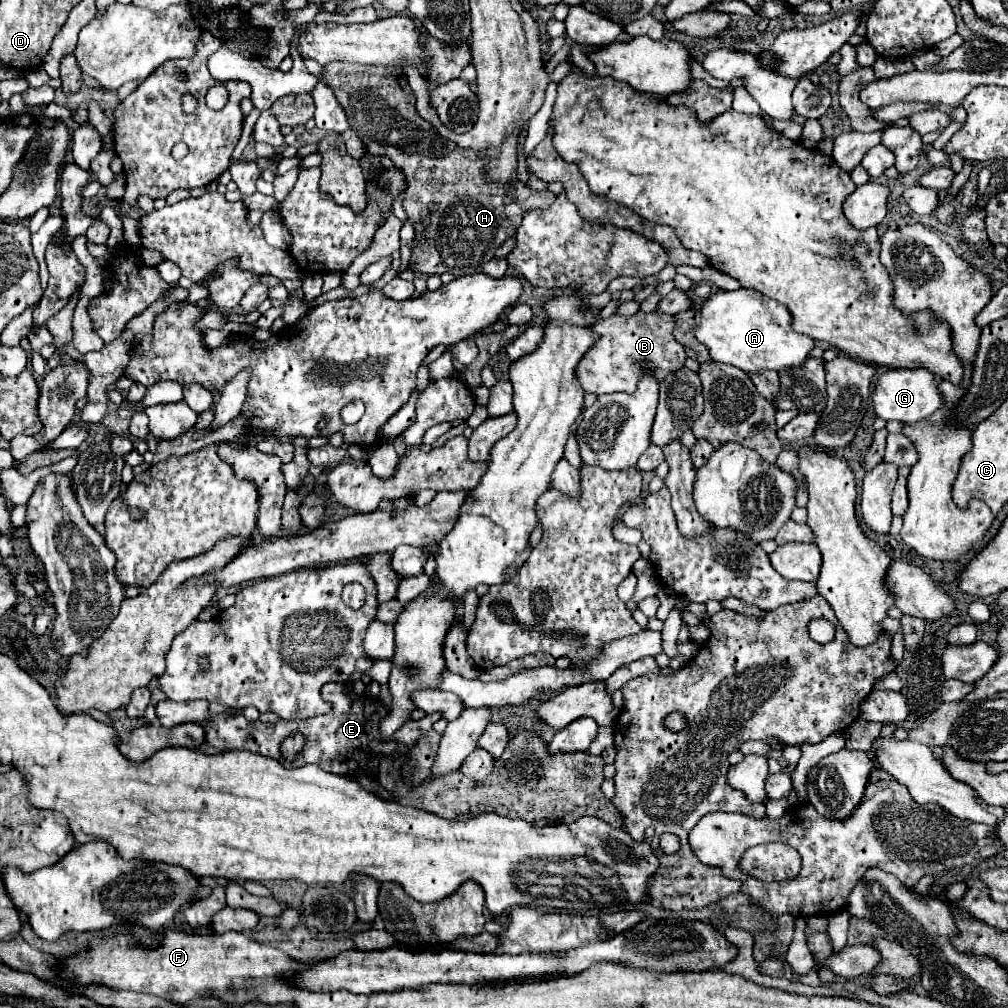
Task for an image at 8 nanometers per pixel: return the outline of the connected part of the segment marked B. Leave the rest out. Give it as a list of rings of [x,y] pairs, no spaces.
[[[637,311],[631,317],[613,315],[607,319],[597,321],[591,327],[593,333],[599,335],[597,343],[589,347],[575,369],[575,377],[581,383],[585,393],[601,395],[601,393],[615,393],[615,391],[635,391],[637,381],[641,375],[653,375],[661,383],[661,379],[685,365],[687,353],[671,335],[673,331],[673,317],[671,315],[657,315]]]

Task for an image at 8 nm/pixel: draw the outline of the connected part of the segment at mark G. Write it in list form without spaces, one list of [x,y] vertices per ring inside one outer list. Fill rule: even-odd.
[[[923,367],[915,369],[889,369],[883,373],[875,385],[873,391],[873,409],[877,417],[889,421],[901,421],[901,423],[915,423],[927,419],[933,411],[937,411],[943,403],[943,397],[937,389],[937,375]]]

